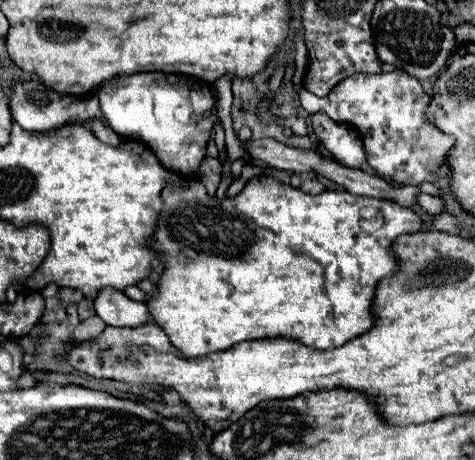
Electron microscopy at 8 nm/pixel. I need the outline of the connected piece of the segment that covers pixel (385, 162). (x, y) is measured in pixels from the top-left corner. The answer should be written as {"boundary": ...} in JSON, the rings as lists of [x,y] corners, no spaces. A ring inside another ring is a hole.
{"boundary":[[[402,70],[380,74],[354,74],[342,80],[328,96],[318,98],[300,88],[300,104],[310,112],[328,114],[336,122],[352,124],[366,150],[368,164],[378,176],[388,176],[392,182],[404,186],[420,186],[424,182],[438,184],[438,180],[450,178],[448,154],[456,142],[450,134],[444,134],[430,122],[428,104],[430,96],[422,84]]]}

